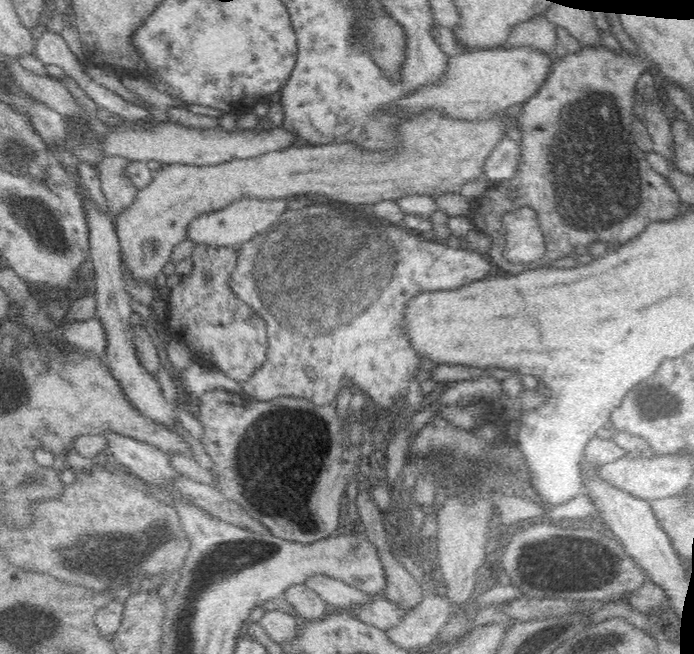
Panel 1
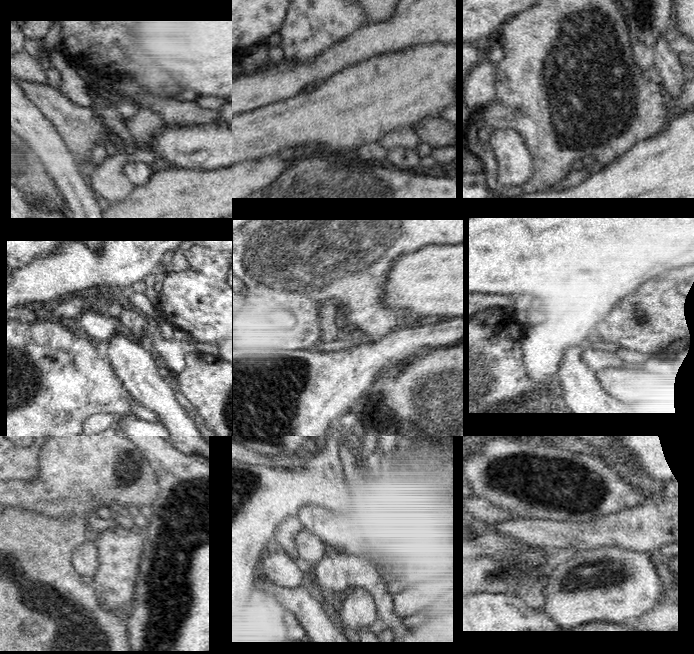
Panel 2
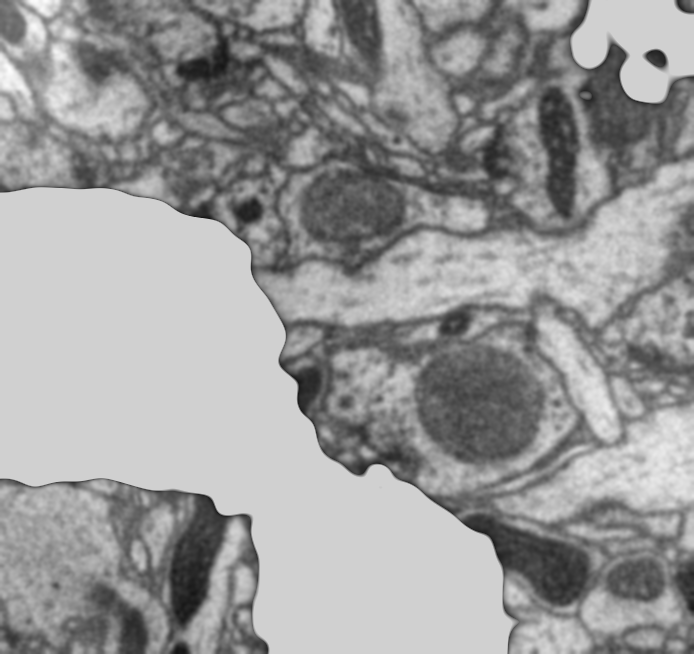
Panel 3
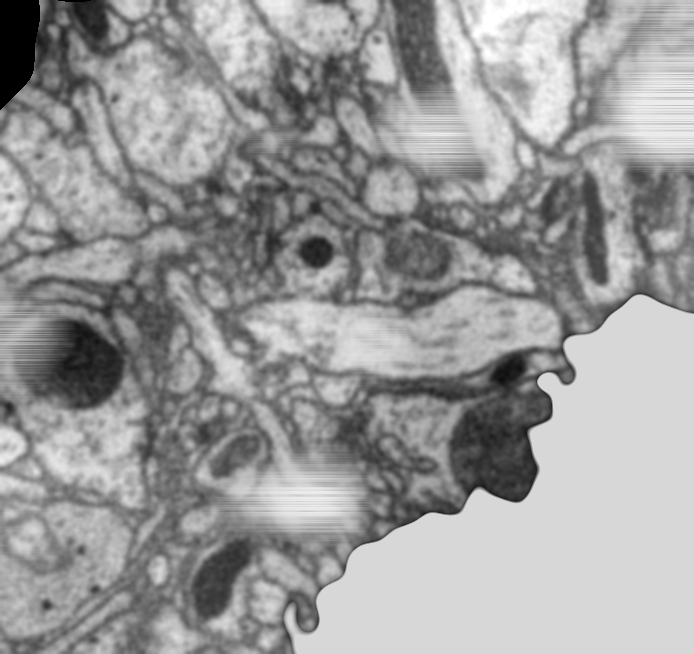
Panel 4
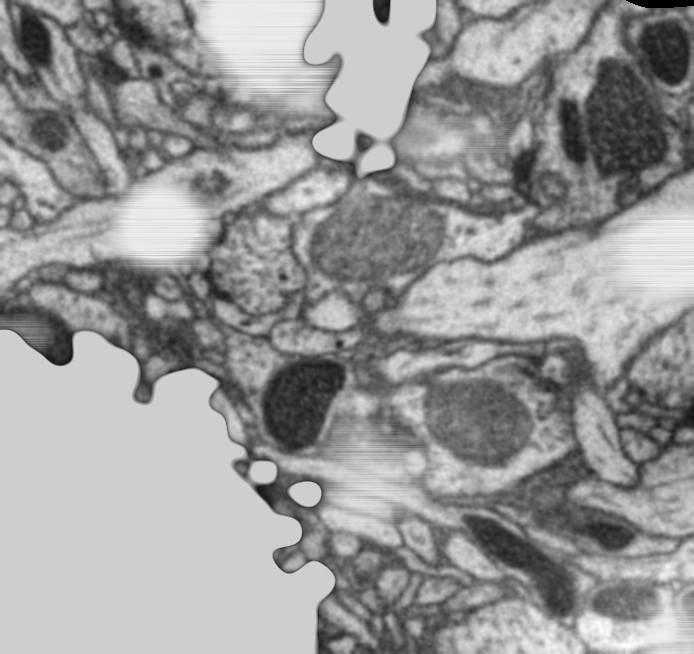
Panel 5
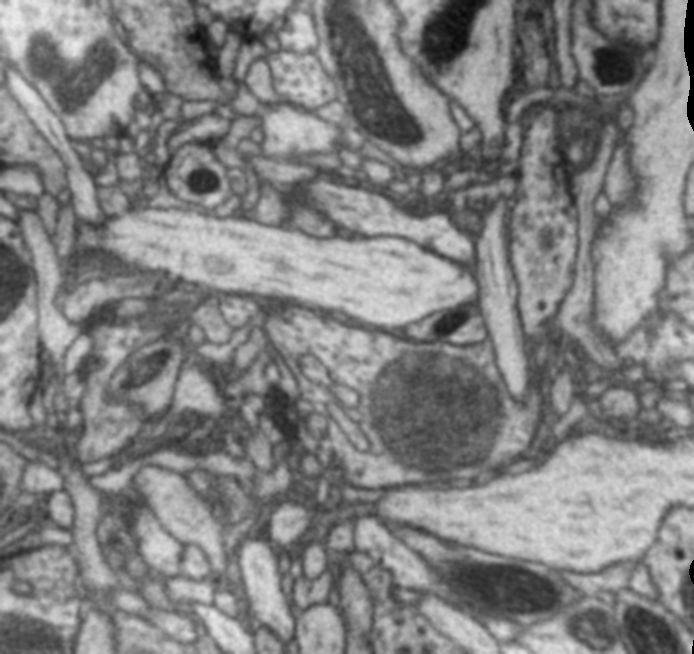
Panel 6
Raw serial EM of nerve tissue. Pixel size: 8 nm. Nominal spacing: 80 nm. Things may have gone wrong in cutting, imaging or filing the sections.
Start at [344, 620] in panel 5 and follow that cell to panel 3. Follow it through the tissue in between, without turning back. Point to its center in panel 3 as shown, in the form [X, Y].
[246, 590]

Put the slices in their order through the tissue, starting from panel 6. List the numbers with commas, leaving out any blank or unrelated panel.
6, 4, 3, 5, 2, 1

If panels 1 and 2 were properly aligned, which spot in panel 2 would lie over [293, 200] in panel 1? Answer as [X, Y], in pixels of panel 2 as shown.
[287, 158]

